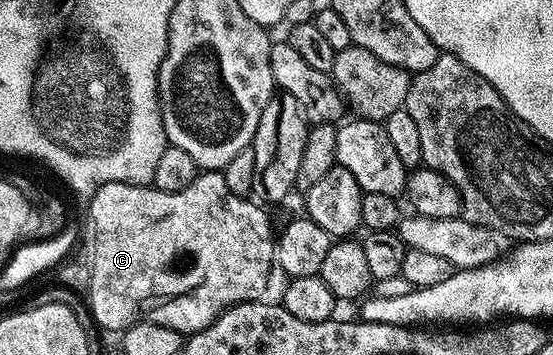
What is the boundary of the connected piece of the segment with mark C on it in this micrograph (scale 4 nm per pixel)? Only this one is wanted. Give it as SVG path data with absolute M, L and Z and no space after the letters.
M200 172L199 177L193 179L193 183L189 183L189 187L185 187L185 191L161 191L160 189L152 187L150 184L129 185L127 183L120 183L119 181L110 181L109 183L102 185L96 193L90 194L89 201L91 201L91 225L95 228L93 242L96 245L96 255L94 256L92 265L92 283L89 290L89 304L91 306L91 313L95 317L95 323L99 326L100 330L107 331L107 329L116 329L116 331L122 331L127 329L130 325L134 325L137 319L142 319L145 321L152 321L153 323L161 323L161 327L173 327L173 331L177 331L184 335L200 333L202 329L208 329L208 327L212 325L212 323L214 323L225 310L233 308L234 305L240 305L246 301L262 301L268 296L267 284L271 281L271 265L273 269L273 266L276 264L275 251L277 248L276 238L273 235L271 238L271 217L261 206L254 205L254 203L251 202L251 199L233 195L233 191L229 191L229 183L225 183L222 172Z

